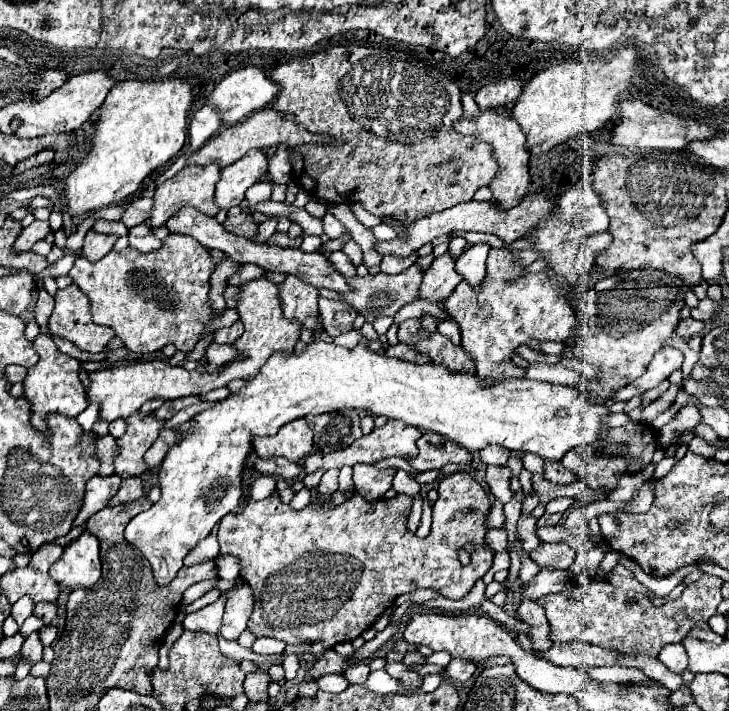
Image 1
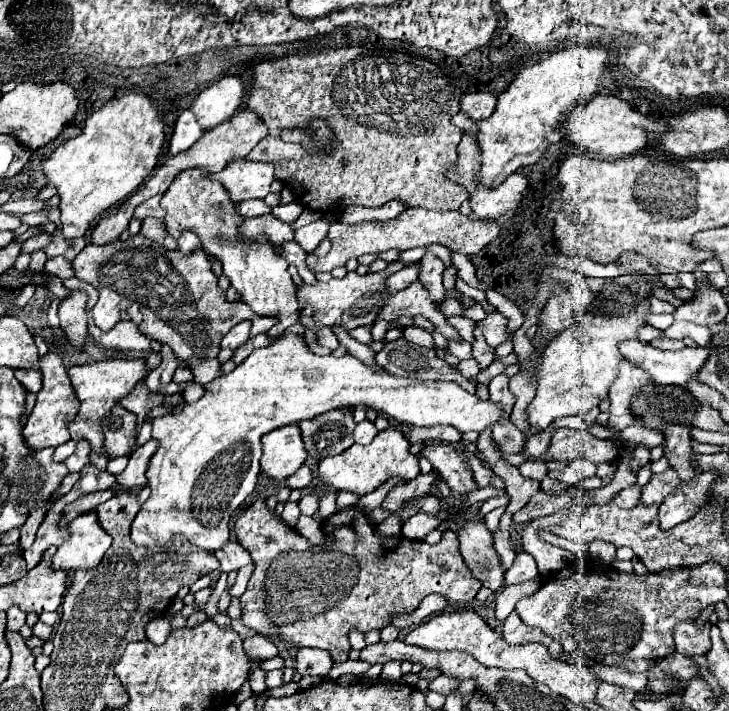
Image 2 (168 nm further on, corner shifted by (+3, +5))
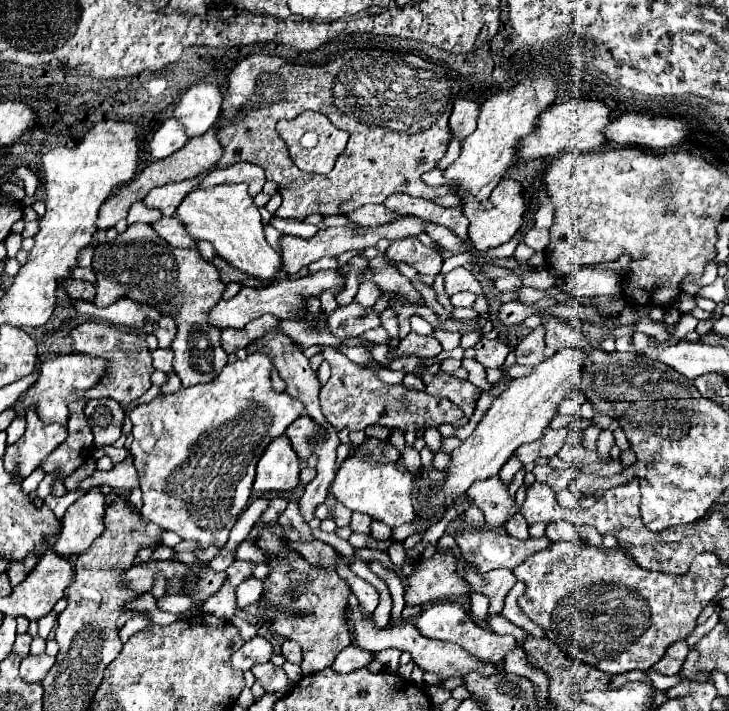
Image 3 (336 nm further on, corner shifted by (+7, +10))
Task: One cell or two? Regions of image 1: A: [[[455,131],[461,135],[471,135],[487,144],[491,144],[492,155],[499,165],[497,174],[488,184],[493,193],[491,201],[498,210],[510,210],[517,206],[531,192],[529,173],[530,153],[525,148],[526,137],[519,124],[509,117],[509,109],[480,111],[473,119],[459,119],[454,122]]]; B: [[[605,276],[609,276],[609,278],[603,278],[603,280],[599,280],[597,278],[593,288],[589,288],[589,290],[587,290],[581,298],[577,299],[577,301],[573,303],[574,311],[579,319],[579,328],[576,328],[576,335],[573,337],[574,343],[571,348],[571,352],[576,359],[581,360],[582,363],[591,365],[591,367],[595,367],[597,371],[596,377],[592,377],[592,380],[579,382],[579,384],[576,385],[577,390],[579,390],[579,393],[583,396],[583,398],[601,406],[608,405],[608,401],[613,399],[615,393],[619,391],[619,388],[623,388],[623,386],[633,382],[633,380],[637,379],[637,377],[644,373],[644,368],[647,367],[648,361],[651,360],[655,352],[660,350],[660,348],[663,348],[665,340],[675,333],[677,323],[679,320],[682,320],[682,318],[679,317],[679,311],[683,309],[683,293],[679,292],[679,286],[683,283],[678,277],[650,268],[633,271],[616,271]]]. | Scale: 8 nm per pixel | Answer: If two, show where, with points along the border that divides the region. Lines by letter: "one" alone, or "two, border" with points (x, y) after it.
A: one
B: one

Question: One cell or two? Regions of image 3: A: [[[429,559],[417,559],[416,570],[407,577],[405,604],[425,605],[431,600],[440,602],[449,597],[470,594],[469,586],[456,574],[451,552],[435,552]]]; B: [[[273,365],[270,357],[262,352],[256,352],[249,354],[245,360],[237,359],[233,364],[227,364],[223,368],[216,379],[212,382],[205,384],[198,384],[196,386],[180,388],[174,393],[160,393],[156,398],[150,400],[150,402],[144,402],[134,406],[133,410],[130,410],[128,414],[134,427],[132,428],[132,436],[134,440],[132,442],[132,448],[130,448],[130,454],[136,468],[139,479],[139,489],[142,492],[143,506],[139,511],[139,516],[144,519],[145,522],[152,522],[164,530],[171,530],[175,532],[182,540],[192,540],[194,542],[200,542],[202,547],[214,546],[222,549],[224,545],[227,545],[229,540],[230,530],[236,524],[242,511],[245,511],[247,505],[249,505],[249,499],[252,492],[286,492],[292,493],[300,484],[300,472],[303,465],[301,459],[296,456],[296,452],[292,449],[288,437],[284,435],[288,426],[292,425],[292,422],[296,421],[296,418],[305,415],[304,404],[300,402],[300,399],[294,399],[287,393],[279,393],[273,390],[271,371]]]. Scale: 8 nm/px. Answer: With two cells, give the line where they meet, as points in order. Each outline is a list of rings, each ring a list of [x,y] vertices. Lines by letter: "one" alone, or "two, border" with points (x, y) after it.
A: one
B: two, border (283, 435), (276, 437), (259, 457), (255, 466), (252, 483), (253, 490)

